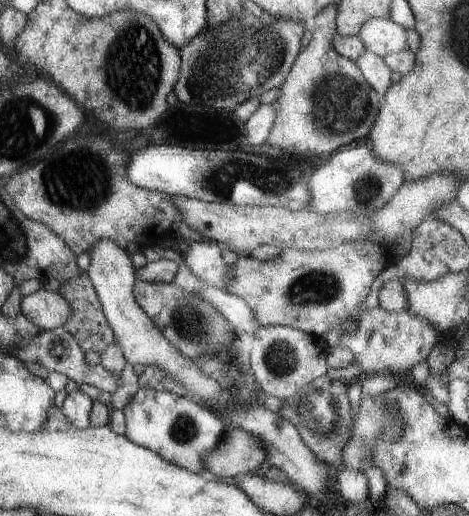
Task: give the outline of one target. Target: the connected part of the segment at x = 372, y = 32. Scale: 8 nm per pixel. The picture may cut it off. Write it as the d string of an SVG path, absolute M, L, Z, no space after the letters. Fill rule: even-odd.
M369 18L363 22L356 36L361 40L364 51L375 54L378 58L406 49L405 29L389 18Z

